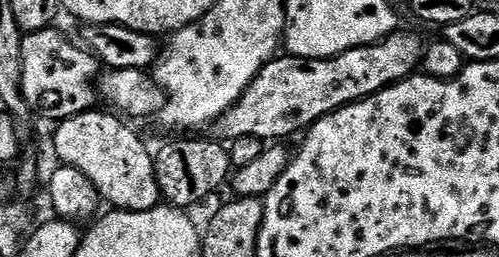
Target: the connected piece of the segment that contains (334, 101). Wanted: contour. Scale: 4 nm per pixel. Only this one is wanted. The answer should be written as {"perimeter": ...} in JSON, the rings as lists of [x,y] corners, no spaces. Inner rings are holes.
{"perimeter":[[[393,32],[384,41],[378,41],[372,45],[362,45],[336,57],[305,59],[290,55],[276,56],[256,75],[253,83],[247,88],[245,95],[241,95],[237,104],[224,117],[219,118],[217,128],[219,128],[220,134],[218,133],[218,136],[223,139],[228,139],[227,137],[256,137],[257,140],[263,141],[262,143],[275,143],[280,139],[287,139],[283,137],[293,136],[294,133],[302,134],[310,129],[316,121],[320,121],[322,117],[341,107],[365,99],[369,95],[387,88],[388,85],[396,85],[397,82],[412,76],[423,64],[425,41],[422,41],[415,33],[403,32]]]}

